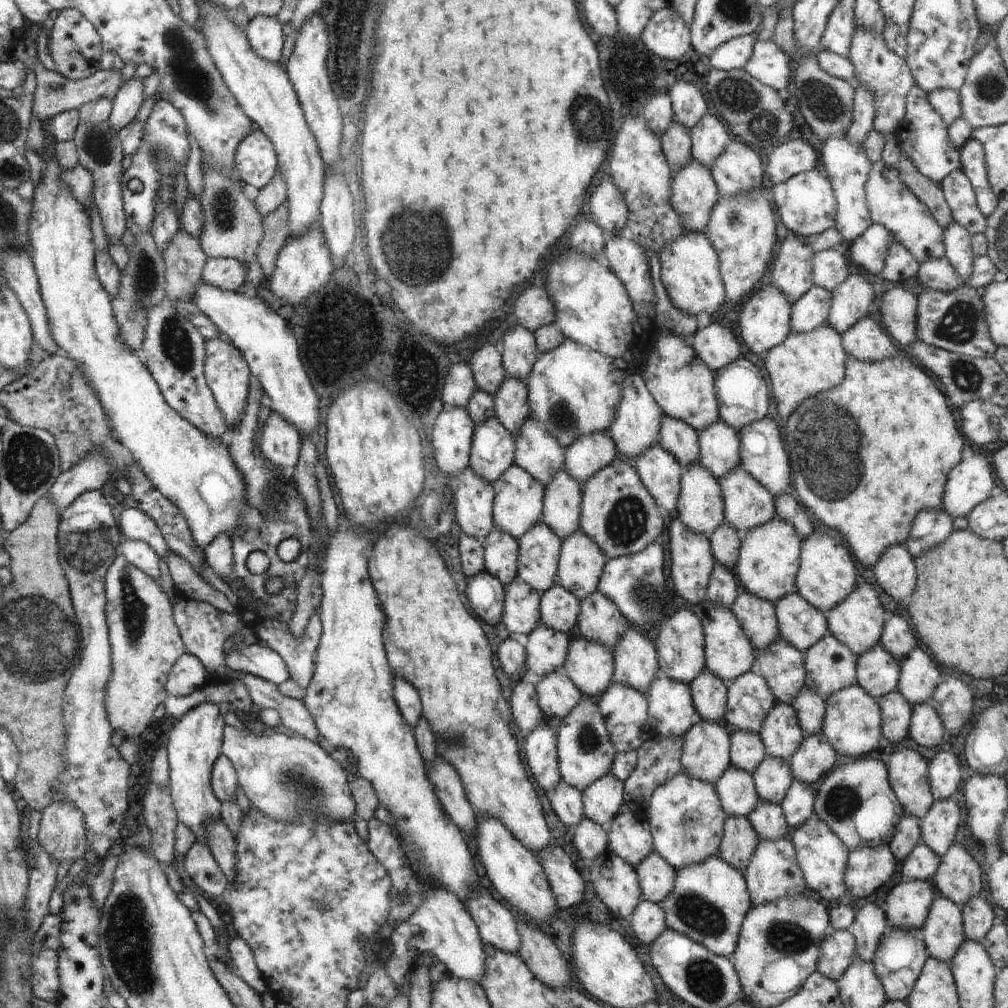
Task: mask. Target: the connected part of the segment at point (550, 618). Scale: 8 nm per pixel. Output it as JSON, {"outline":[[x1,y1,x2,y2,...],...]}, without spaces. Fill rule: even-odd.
{"outline":[[557,582,539,594,539,624,568,636,574,634,580,600]]}

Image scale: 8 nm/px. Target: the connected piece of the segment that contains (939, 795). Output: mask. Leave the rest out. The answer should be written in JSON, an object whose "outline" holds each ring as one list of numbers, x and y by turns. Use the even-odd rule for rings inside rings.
{"outline":[[937,752,926,765,932,800,942,801,953,796,961,782,961,769,955,756,949,752]]}

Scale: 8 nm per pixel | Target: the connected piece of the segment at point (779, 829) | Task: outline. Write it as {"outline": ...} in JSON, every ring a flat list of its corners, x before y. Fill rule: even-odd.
{"outline":[[759,799,746,819,753,827,759,840,776,841,788,836,789,828,783,818,780,805,774,805]]}

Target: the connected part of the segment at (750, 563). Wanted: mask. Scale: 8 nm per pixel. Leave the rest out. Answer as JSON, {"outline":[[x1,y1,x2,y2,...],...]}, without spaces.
{"outline":[[773,516,761,526,745,531,740,536,738,559,733,568,739,590,772,605,786,594,796,592,794,580,799,564,801,540,795,529,788,522]]}

